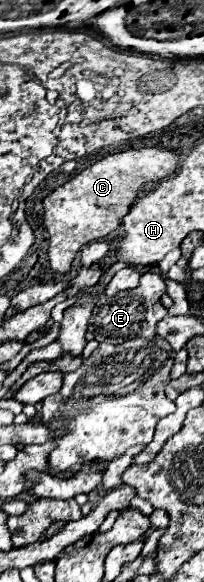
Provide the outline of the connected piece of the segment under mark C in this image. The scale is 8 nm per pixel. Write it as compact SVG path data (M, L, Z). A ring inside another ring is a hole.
M139 148L105 156L81 174L73 176L67 184L53 190L45 200L43 224L49 232L49 264L53 272L67 274L75 254L89 242L105 238L113 232L145 182L161 180L175 170L177 154L169 148Z

